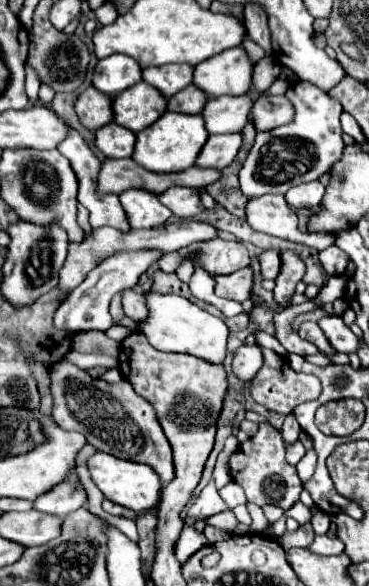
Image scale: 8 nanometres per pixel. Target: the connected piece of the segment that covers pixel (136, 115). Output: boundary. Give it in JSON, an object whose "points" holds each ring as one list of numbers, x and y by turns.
{"points":[[139,82,115,96,115,122,137,134,165,114,165,106,167,98,161,98,159,90,153,90,147,82]]}

